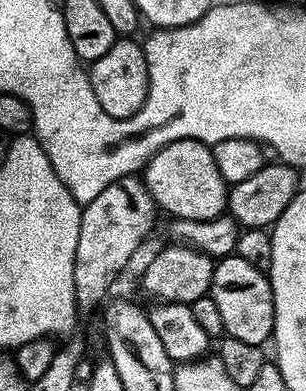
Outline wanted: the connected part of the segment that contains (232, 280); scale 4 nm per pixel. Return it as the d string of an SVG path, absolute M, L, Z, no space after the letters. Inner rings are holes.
M238 256L222 257L212 267L212 288L210 295L218 312L222 314L224 333L234 339L242 339L242 343L254 343L263 346L272 336L274 327L274 299L272 298L272 282L268 280L265 270L246 263L246 259Z

